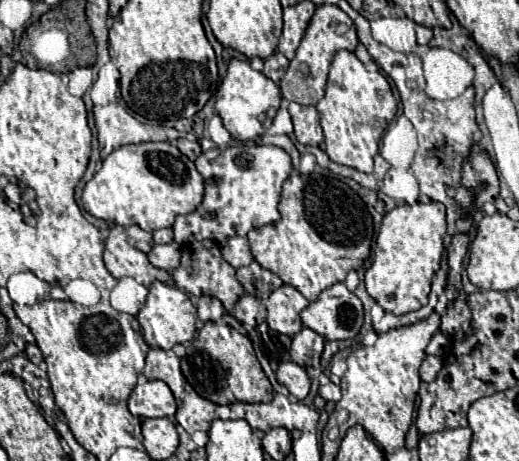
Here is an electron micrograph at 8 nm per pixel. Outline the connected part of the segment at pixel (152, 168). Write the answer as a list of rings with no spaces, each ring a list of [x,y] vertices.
[[[136,143],[112,151],[100,171],[86,183],[84,209],[108,223],[138,225],[146,231],[172,227],[176,215],[192,213],[204,197],[204,181],[194,163],[172,143]]]

